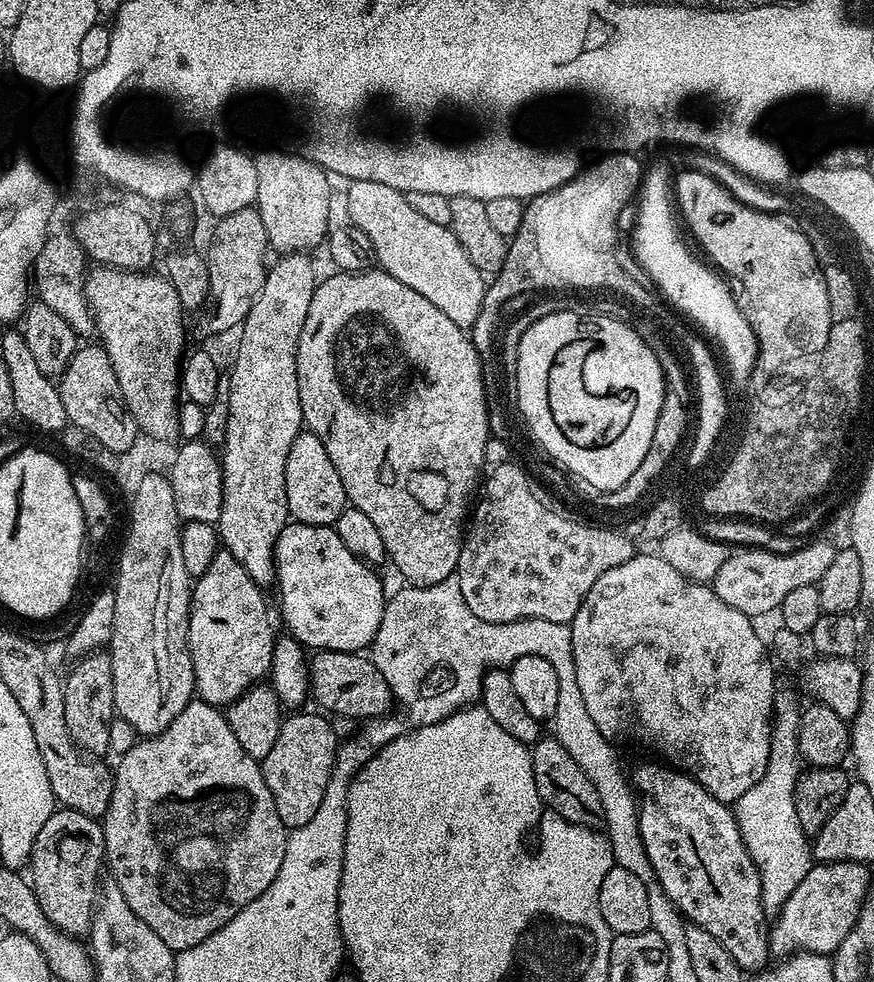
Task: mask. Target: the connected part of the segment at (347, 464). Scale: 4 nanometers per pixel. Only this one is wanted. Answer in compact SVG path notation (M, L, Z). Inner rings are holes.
M339 270L331 273L317 283L314 290L314 298L310 298L310 311L306 313L306 322L302 326L302 334L298 338L298 346L296 347L296 369L298 370L298 402L302 406L302 418L304 419L303 427L307 431L312 432L322 442L322 446L326 446L326 455L330 457L330 462L334 462L334 470L338 470L338 478L342 478L342 490L346 490L348 495L348 504L353 508L362 510L366 514L366 518L370 518L374 522L378 535L382 538L382 544L385 547L387 559L391 562L402 575L405 576L407 583L414 588L422 586L434 586L438 582L449 579L455 573L458 566L458 558L460 551L464 545L464 537L466 535L466 521L470 516L470 505L474 500L474 493L478 488L478 481L481 479L482 471L485 467L484 451L486 450L486 442L489 438L488 429L488 410L485 398L485 390L483 386L483 372L480 369L480 360L475 348L472 345L469 333L465 329L454 326L454 322L450 322L450 318L446 318L446 314L442 314L442 310L438 310L438 306L434 306L434 302L429 302L426 298L422 298L422 294L417 294L415 290L410 290L410 286L405 286L402 282L398 282L398 278L394 278L388 272L383 270L369 270L366 272L341 272Z

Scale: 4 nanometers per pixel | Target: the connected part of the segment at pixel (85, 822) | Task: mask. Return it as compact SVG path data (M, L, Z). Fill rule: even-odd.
M57 807L50 818L46 818L46 826L38 830L38 838L34 838L34 850L30 861L32 876L30 883L38 898L38 906L42 906L42 914L58 930L68 936L84 938L89 935L92 927L92 913L98 907L98 885L101 883L100 868L105 867L104 830L101 821L94 816L87 816L73 808Z

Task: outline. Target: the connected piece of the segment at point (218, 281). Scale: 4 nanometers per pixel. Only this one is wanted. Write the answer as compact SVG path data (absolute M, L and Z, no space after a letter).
M255 206L226 214L215 221L213 239L206 245L210 274L210 290L206 305L208 321L204 324L206 331L228 332L231 328L236 330L243 325L268 273L269 265L264 264L268 252L270 253L270 245L266 226L262 226L262 214Z

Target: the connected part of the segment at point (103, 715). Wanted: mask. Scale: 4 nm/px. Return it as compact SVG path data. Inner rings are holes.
M106 652L88 653L75 661L74 668L65 675L63 709L66 728L78 749L90 756L102 756L110 742L110 722L114 720L113 666Z

